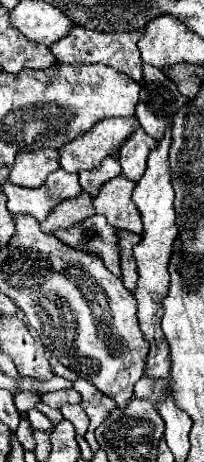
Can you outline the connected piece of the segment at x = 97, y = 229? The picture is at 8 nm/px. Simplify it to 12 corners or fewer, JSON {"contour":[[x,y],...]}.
{"contour":[[92,215],[52,233],[72,249],[96,253],[120,277],[116,229]]}

